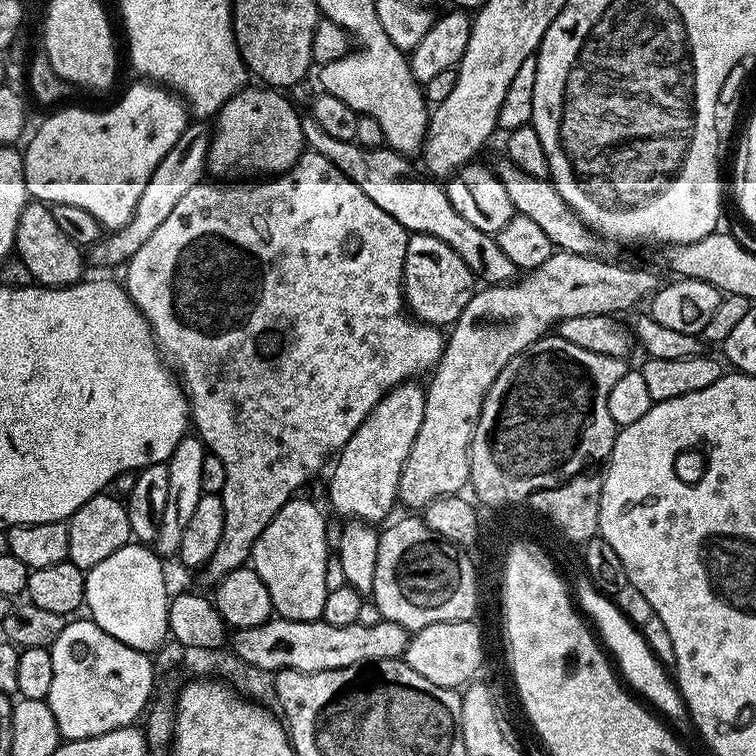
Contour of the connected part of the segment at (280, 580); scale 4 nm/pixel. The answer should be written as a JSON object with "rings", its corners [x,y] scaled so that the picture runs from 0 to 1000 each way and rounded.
{"rings":[[[388,659],[368,675],[368,680],[347,701],[336,728],[331,750],[352,770],[357,780],[360,808],[373,820],[422,820],[426,802],[431,802],[431,749],[437,734],[431,714],[435,689],[429,688],[423,672],[413,661]]]}

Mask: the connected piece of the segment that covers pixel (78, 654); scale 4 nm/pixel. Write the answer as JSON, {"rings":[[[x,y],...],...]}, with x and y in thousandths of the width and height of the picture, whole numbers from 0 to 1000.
{"rings":[[[106,817],[89,821],[86,832],[66,856],[71,876],[71,897],[66,902],[62,927],[66,939],[71,939],[71,955],[77,955],[77,966],[86,980],[124,976],[146,966],[179,959],[180,951],[184,954],[192,946],[204,921],[200,866],[173,858],[165,851],[148,844],[118,817],[101,819]]]}

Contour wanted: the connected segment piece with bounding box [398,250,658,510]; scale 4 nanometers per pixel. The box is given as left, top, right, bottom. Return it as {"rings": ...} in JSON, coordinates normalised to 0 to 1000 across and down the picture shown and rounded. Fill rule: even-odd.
{"rings":[[[731,332],[717,352],[694,358],[676,376],[647,376],[636,380],[616,399],[616,410],[597,430],[587,452],[587,467],[570,493],[571,504],[563,508],[561,520],[561,546],[558,563],[553,563],[553,579],[548,579],[548,590],[542,590],[542,601],[537,601],[537,611],[532,616],[532,627],[526,638],[526,661],[540,675],[558,675],[574,659],[602,656],[612,652],[620,639],[622,627],[622,585],[632,558],[632,548],[638,542],[638,532],[653,511],[653,500],[664,495],[664,484],[679,476],[690,463],[696,463],[734,435],[749,421],[765,421],[769,415],[782,418],[815,418],[835,414],[840,402],[858,396],[870,380],[870,369],[862,360],[852,354],[824,354],[820,349],[808,349],[804,344],[794,344],[792,337],[771,339],[758,333]]]}

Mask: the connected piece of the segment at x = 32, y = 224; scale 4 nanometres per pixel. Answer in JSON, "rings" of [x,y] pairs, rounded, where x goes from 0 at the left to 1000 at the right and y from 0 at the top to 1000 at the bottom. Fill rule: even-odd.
{"rings":[[[38,267],[32,271],[29,283],[24,288],[19,333],[24,343],[34,347],[34,357],[40,357],[44,372],[60,381],[86,381],[94,376],[104,376],[112,364],[111,344],[114,349],[114,339],[112,335],[111,339],[106,335],[110,333],[107,324],[93,320],[93,315],[87,315],[87,310],[82,310],[82,304],[71,295],[67,274],[57,267]]]}

